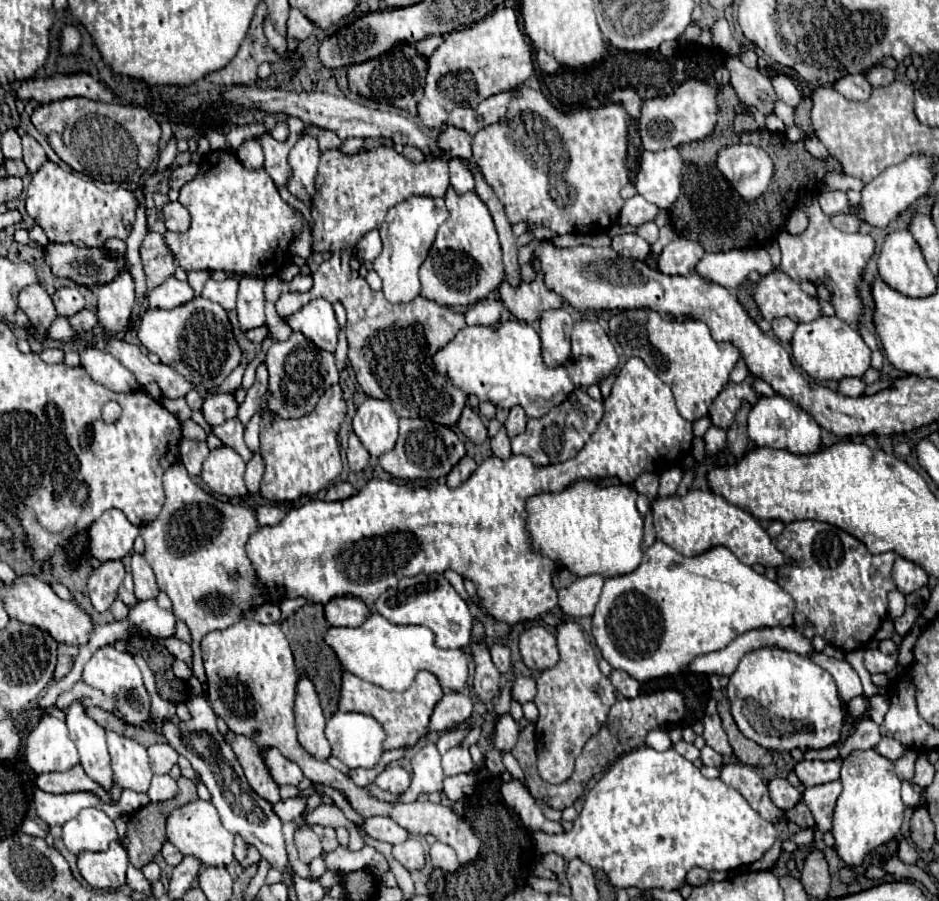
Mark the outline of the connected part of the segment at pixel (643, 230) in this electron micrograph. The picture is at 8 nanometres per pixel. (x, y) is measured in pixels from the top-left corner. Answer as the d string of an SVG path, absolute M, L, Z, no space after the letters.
M649 221L649 223L641 223L641 225L637 225L637 235L641 235L647 243L655 243L655 237L657 237L655 223Z

